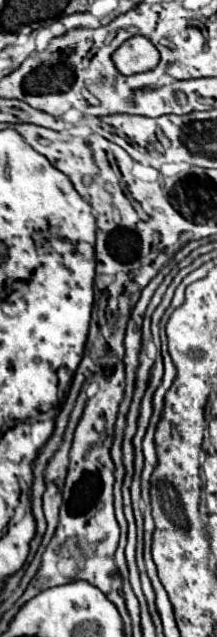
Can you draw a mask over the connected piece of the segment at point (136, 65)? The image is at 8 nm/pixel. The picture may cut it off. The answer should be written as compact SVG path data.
M137 35L127 39L121 47L117 47L111 59L117 71L121 71L123 75L135 75L151 71L159 63L159 51L149 39Z

